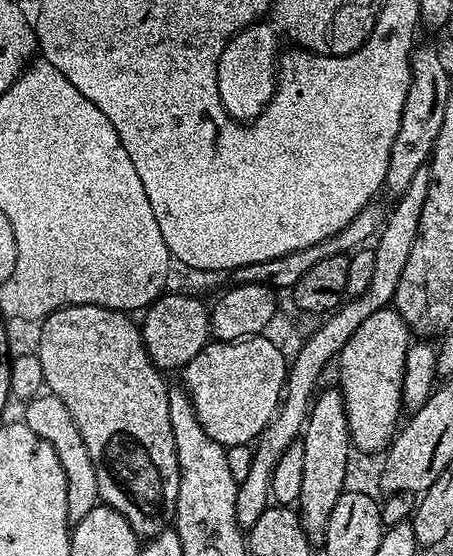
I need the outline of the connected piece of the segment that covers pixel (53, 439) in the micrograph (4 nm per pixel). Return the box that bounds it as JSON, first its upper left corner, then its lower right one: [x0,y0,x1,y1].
[23,391,101,523]

